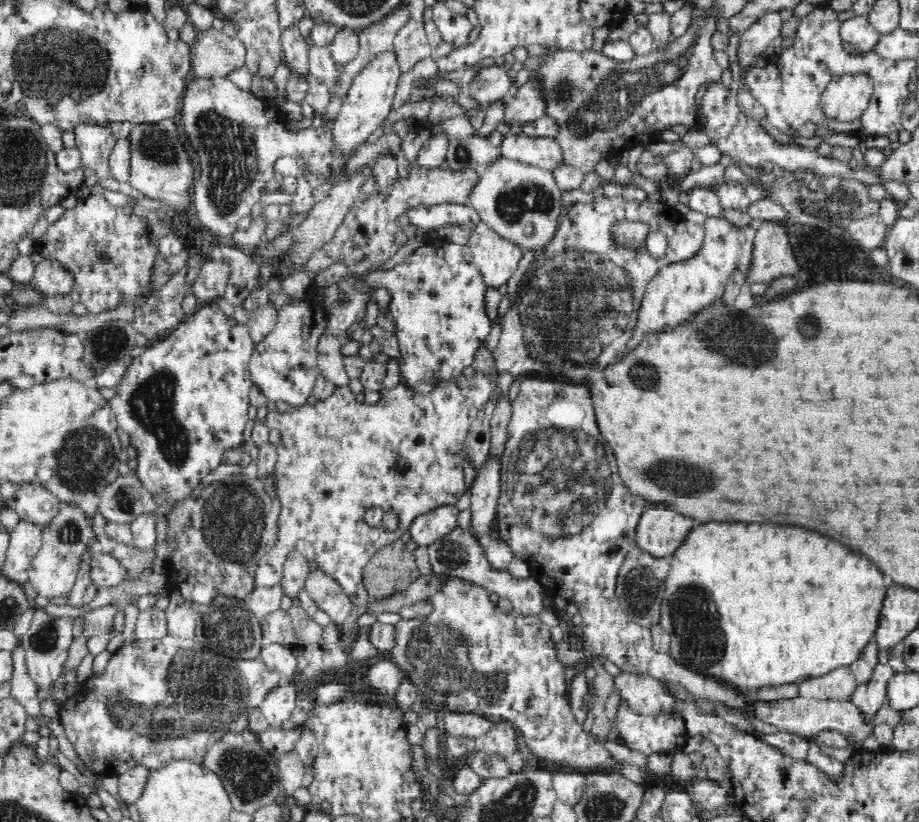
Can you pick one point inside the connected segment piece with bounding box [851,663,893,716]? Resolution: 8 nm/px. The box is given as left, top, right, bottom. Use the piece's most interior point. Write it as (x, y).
(869, 696)

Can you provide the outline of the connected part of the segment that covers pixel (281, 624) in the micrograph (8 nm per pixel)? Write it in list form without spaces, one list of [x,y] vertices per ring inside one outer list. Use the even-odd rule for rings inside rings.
[[[278,609],[275,611],[272,611],[269,614],[264,615],[261,619],[259,619],[259,625],[262,628],[262,635],[263,635],[263,639],[262,639],[262,649],[261,649],[261,653],[262,654],[262,650],[264,650],[264,648],[268,648],[268,646],[270,646],[270,644],[280,644],[281,646],[286,646],[288,647],[288,644],[294,644],[294,626],[292,625],[292,619],[290,619],[290,615],[288,615],[287,611],[284,611],[283,609]]]

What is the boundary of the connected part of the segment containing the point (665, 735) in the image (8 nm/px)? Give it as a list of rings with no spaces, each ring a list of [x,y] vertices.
[[[624,699],[620,701],[616,716],[614,716],[613,726],[616,727],[622,744],[648,756],[654,752],[680,752],[688,738],[684,719],[678,713],[671,715],[660,713],[656,716],[634,713]]]

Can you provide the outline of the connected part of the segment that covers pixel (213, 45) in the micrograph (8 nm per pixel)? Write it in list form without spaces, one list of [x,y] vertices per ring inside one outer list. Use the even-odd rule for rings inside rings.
[[[208,28],[206,32],[198,34],[198,46],[191,48],[192,75],[196,78],[227,77],[232,70],[222,70],[226,62],[234,58],[234,70],[245,66],[246,47],[240,38],[231,38],[228,34]],[[194,66],[216,66],[212,70],[194,70]]]

